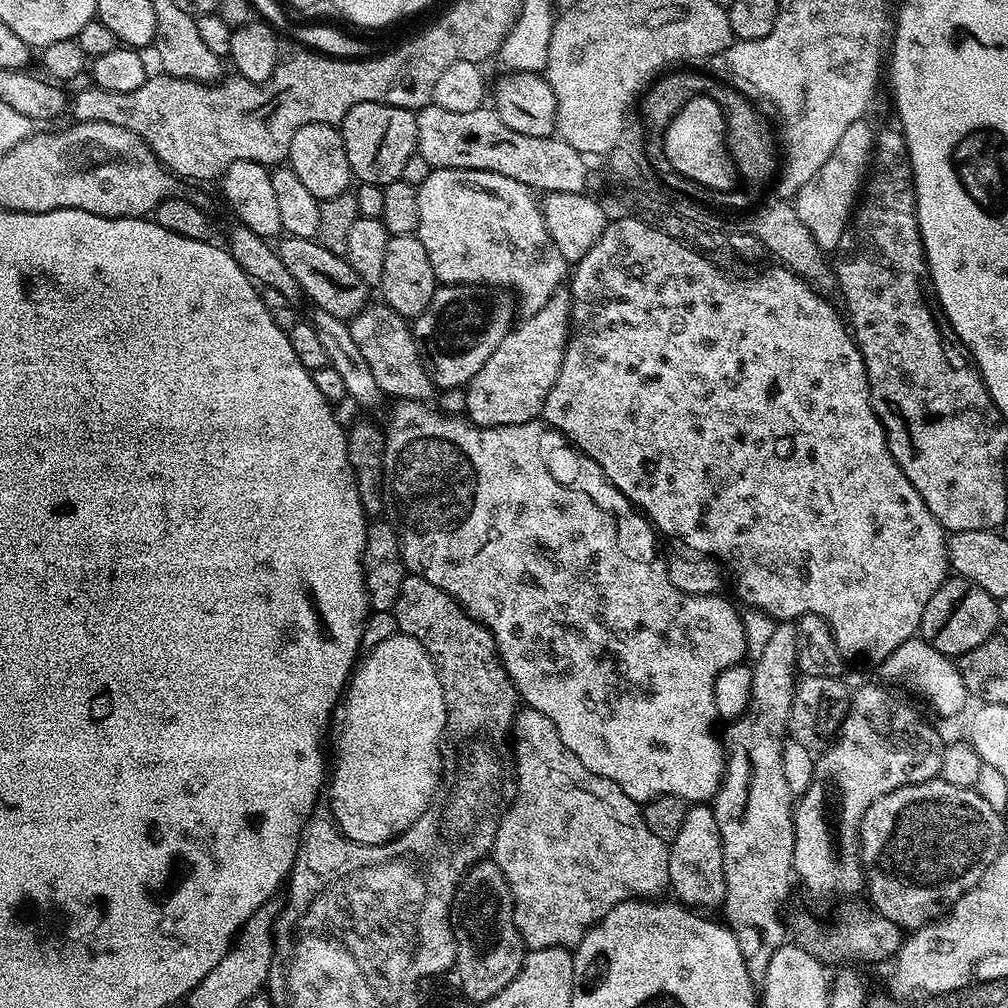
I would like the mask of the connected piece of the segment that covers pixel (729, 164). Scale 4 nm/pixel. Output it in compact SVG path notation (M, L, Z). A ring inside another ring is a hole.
M713 95L692 96L682 110L671 120L663 135L670 165L677 173L716 191L732 192L738 184L736 166L726 144L723 110Z

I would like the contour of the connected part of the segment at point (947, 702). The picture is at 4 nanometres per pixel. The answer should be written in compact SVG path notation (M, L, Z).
M919 638L902 642L898 650L894 650L878 665L878 672L881 681L892 686L901 684L902 687L917 692L933 708L934 713L941 716L954 714L969 698L968 687L962 682L959 667L949 657L934 650L934 646Z

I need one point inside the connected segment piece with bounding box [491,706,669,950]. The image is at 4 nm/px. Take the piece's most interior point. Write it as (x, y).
(571, 844)

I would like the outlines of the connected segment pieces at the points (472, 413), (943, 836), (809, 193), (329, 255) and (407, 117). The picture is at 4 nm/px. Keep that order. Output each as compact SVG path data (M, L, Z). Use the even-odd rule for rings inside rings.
M561 286L538 314L524 316L521 321L502 338L494 354L486 358L486 366L482 366L466 386L467 419L481 428L530 422L543 413L546 394L550 394L550 386L554 386L554 378L558 378L568 345L568 329L572 323L569 289Z
M942 779L927 780L917 784L904 784L901 788L890 790L882 794L866 810L866 814L860 819L860 862L864 866L864 882L866 885L866 896L869 896L871 907L882 918L894 922L901 930L915 930L924 924L930 924L934 920L939 920L941 915L948 911L955 904L962 894L966 894L980 880L980 875L984 873L1000 853L1005 851L1004 844L1004 819L1001 813L995 812L986 798L982 798L976 793L975 788L963 788L962 786L950 786L950 782Z
M867 119L859 120L846 129L838 146L834 146L834 154L822 162L822 170L818 170L818 174L814 174L814 178L810 178L794 198L798 218L802 218L806 230L810 230L814 242L818 242L825 254L835 253L870 172L870 161L874 156L874 128L868 123Z
M285 235L279 243L275 245L275 249L282 258L282 266L286 266L290 274L294 274L294 282L298 282L305 297L309 301L312 299L316 308L326 310L340 320L351 321L369 303L370 285L358 278L358 274L354 274L344 257L326 250L326 246L322 246L319 239Z
M358 102L358 106L350 106L346 118L338 125L338 131L350 162L350 170L360 184L383 186L399 180L406 161L417 155L416 112L410 108L386 106L378 102Z

